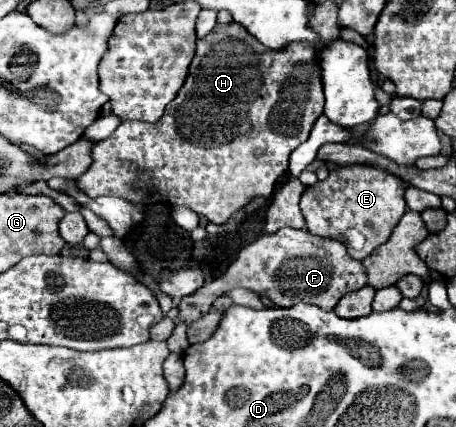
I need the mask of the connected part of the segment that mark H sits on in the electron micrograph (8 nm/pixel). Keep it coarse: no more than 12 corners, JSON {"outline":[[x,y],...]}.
{"outline":[[197,40],[155,124],[91,150],[89,198],[223,224],[323,114],[319,50]]}

